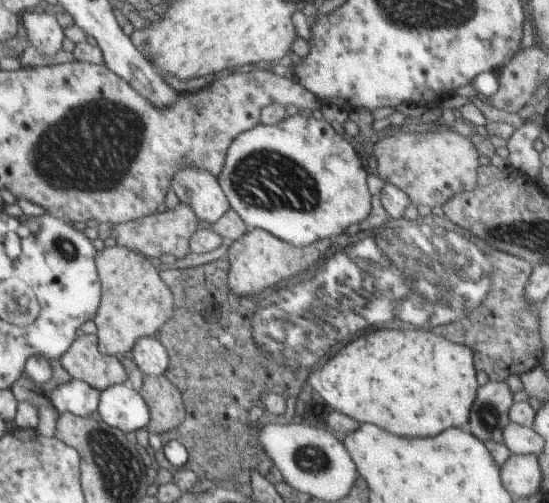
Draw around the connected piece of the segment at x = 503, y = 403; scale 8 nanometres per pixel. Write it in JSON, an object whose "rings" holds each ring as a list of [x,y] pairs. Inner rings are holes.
{"rings":[[[505,381],[487,382],[478,388],[467,430],[483,443],[503,442],[504,429],[511,422],[508,413],[513,403]]]}

